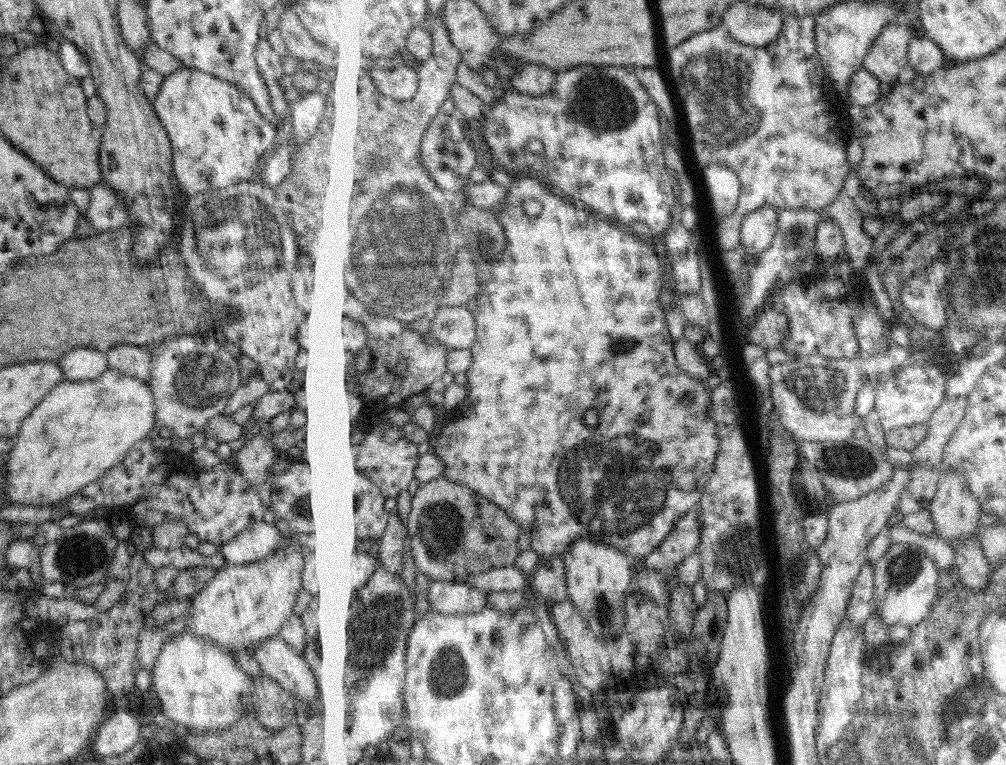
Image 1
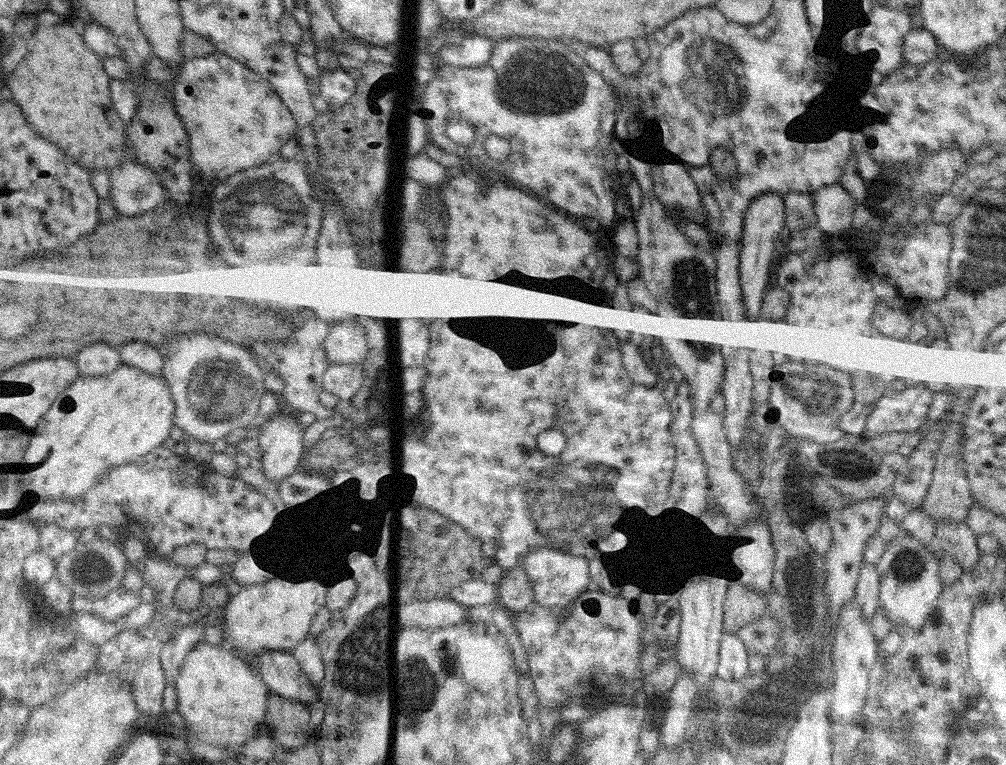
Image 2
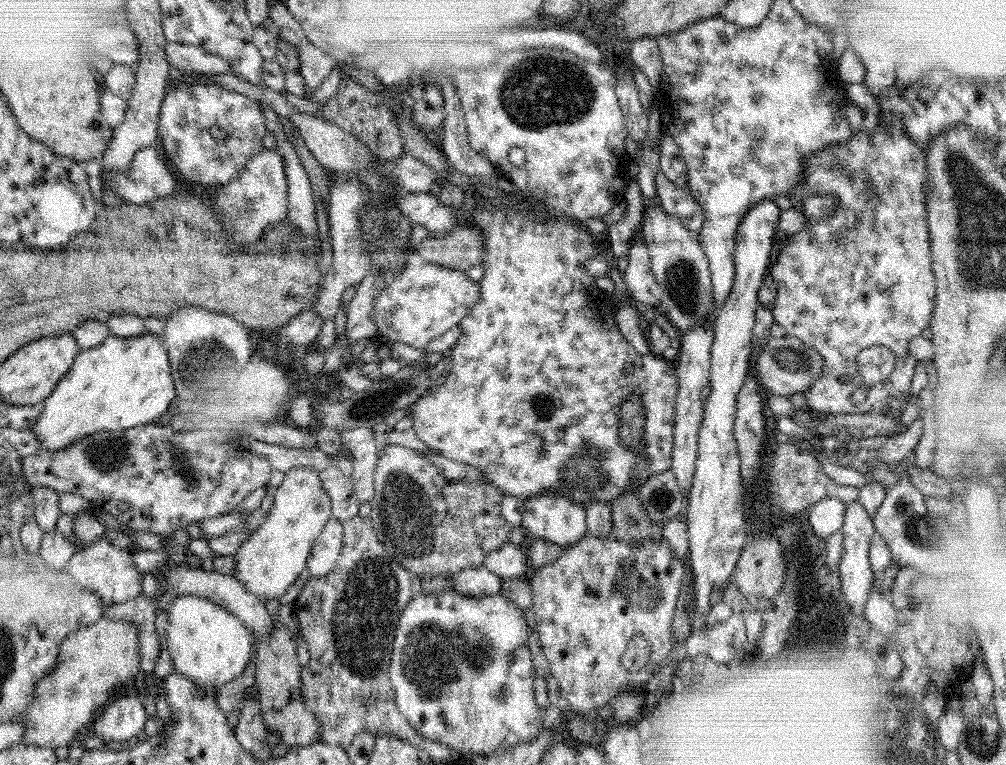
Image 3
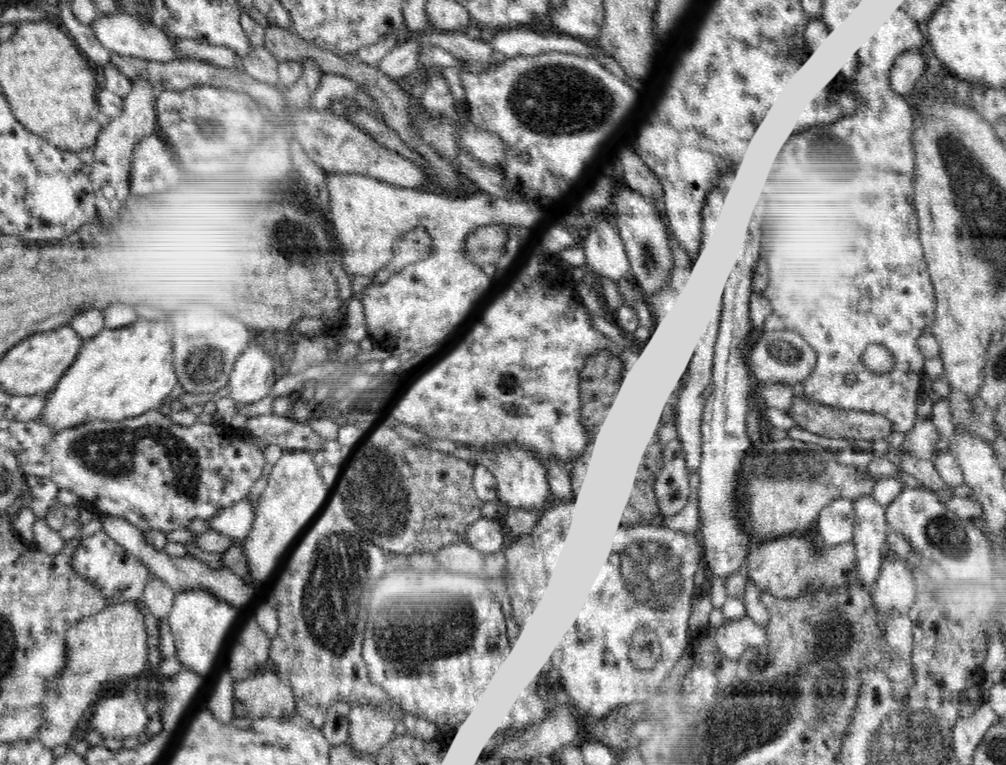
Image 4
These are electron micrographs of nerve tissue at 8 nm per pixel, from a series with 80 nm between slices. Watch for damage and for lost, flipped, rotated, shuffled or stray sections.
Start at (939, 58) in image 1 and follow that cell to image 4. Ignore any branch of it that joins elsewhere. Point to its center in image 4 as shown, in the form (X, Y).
(913, 64)

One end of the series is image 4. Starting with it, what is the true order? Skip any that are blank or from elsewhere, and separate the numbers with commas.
4, 3, 2, 1

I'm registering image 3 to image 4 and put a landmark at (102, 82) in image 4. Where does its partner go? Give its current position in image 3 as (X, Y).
(107, 84)

